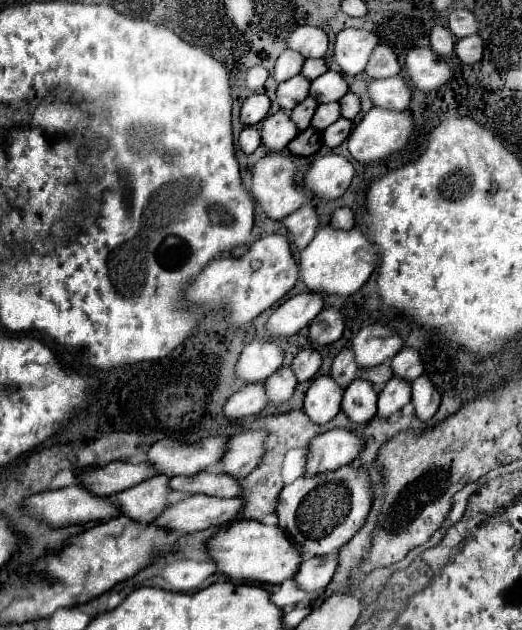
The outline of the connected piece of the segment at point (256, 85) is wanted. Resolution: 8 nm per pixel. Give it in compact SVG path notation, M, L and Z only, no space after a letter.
M252 67L246 73L246 87L252 91L260 91L268 79L268 69L266 67Z

